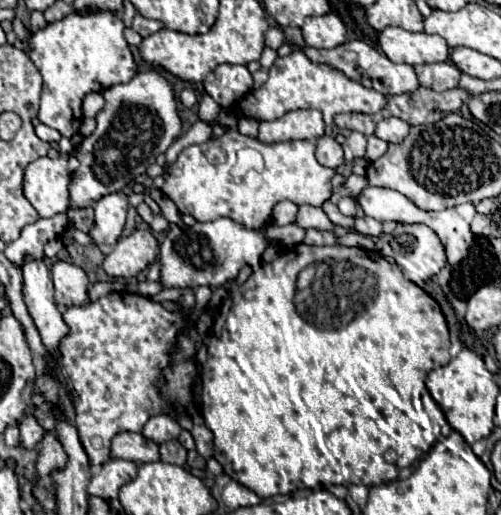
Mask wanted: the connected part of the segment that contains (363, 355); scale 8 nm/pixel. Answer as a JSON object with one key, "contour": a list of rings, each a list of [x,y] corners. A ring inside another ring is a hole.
{"contour":[[[299,243],[297,249],[283,253],[281,257],[277,257],[277,261],[263,263],[263,267],[261,267],[259,271],[251,273],[251,277],[249,277],[243,285],[239,285],[237,289],[233,289],[233,291],[229,293],[227,301],[221,305],[219,317],[215,319],[213,331],[209,333],[209,344],[207,347],[209,353],[207,353],[207,363],[205,363],[205,371],[203,371],[203,391],[201,391],[201,415],[203,415],[203,419],[205,419],[205,425],[207,425],[207,427],[213,431],[213,435],[215,435],[215,459],[221,463],[223,471],[225,471],[231,479],[235,479],[237,483],[241,483],[241,485],[253,489],[253,491],[255,491],[259,497],[263,497],[263,499],[275,497],[275,495],[279,495],[279,493],[291,493],[291,487],[297,487],[299,481],[301,481],[305,487],[311,487],[311,489],[317,487],[317,485],[327,487],[327,485],[351,485],[351,483],[363,483],[363,485],[367,485],[367,487],[373,487],[373,485],[381,485],[381,483],[385,483],[385,481],[391,481],[391,479],[395,479],[395,477],[399,475],[399,469],[409,467],[415,459],[419,459],[419,455],[421,455],[425,449],[429,449],[429,445],[432,446],[438,440],[441,435],[442,426],[447,423],[443,410],[427,390],[425,380],[429,371],[433,371],[433,369],[443,367],[443,365],[449,363],[449,359],[451,359],[451,357],[449,357],[449,345],[451,345],[451,343],[449,343],[449,329],[447,329],[445,317],[443,317],[443,313],[441,313],[441,307],[439,307],[437,301],[435,301],[431,295],[427,295],[421,287],[417,287],[415,283],[407,281],[407,279],[403,277],[403,273],[401,273],[401,269],[399,269],[397,263],[389,263],[389,261],[387,261],[383,255],[379,255],[377,251],[367,251],[367,249],[361,249],[361,247],[343,247],[343,245],[313,247],[313,245]],[[311,265],[315,267],[315,277],[313,277],[313,281],[311,281],[309,287],[299,289],[299,287],[297,287],[297,277],[299,277],[299,273],[301,273],[303,269],[307,269],[307,267],[311,267]]]}

